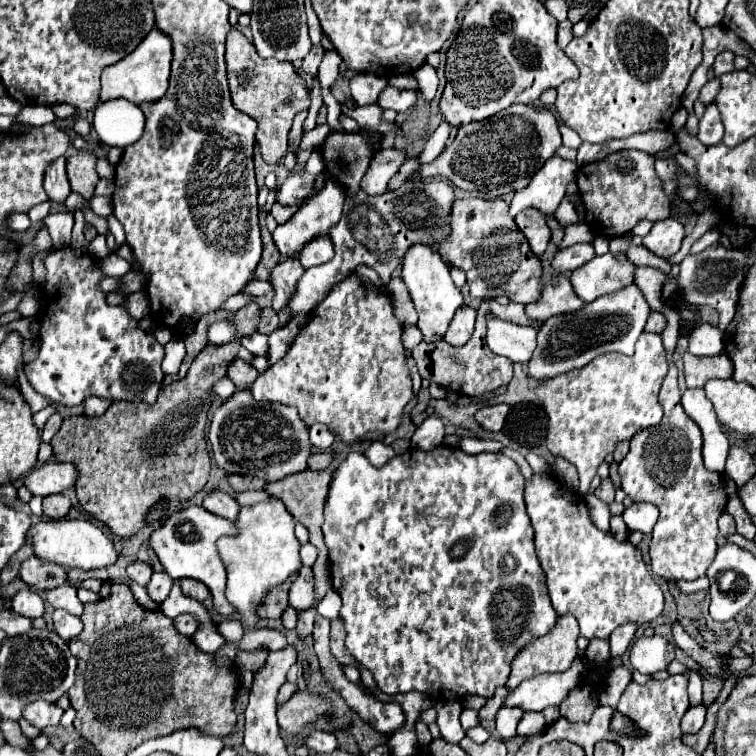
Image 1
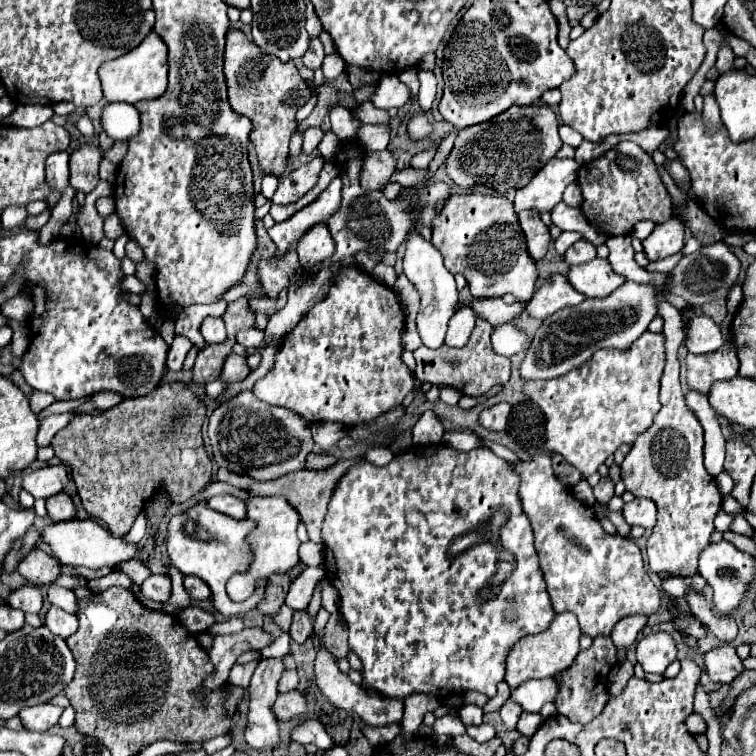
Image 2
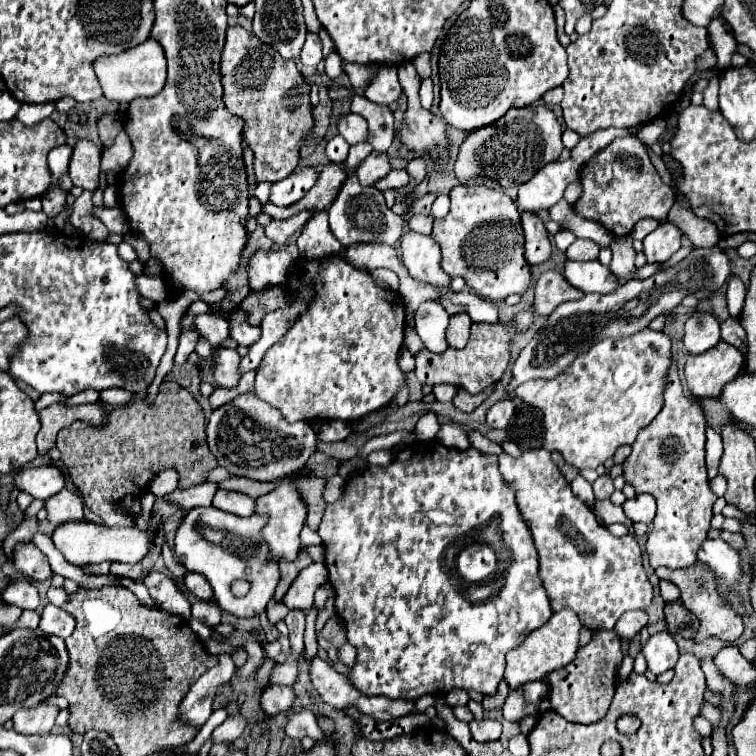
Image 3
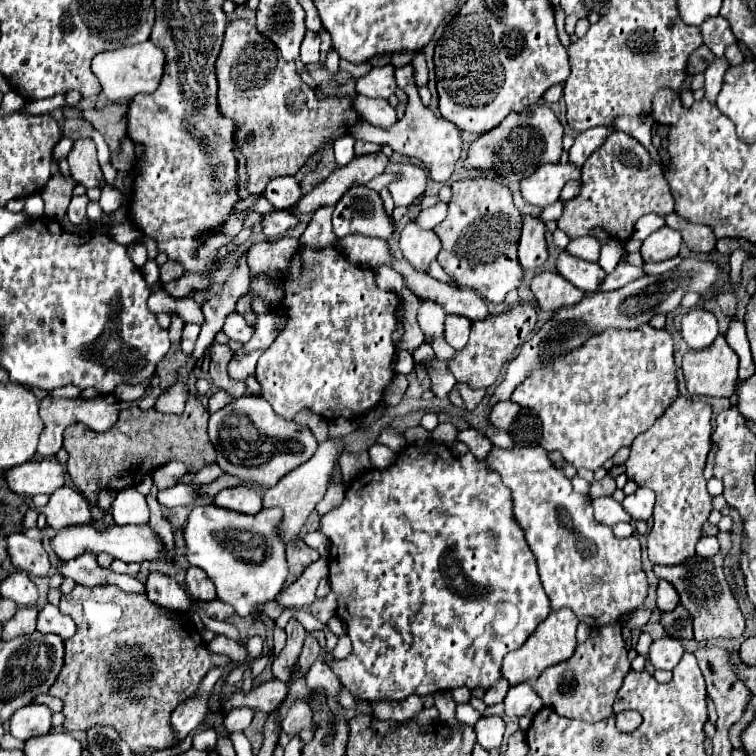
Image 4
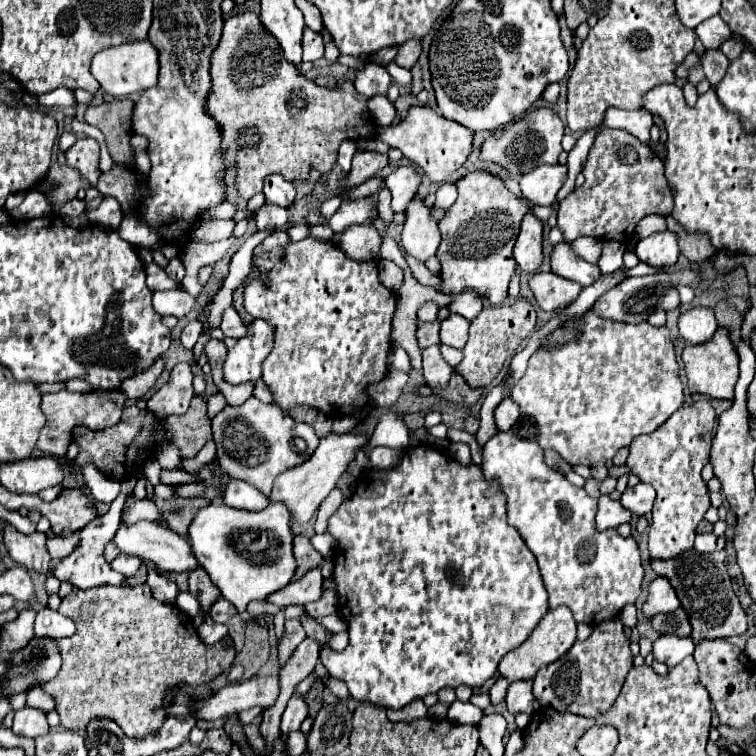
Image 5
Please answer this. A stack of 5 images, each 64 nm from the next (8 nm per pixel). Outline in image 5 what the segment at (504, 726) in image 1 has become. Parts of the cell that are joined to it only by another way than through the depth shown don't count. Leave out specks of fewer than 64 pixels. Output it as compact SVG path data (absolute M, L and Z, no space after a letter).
M532 680L512 682L508 688L508 694L506 694L506 704L512 714L518 714L518 712L534 714L536 708L540 708L540 704L532 692Z

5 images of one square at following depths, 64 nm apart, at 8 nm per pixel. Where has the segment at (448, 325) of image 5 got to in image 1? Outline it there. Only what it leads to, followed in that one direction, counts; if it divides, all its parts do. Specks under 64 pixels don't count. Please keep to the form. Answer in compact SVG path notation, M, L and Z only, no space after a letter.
M470 306L458 308L456 316L450 322L450 328L448 328L444 340L452 346L464 346L474 332L474 320L476 320L474 308L470 308Z

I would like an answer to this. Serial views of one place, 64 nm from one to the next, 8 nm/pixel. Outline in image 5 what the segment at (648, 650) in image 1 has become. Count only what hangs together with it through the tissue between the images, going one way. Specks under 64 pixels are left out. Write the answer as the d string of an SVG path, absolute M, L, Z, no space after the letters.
M660 636L654 642L654 658L666 666L680 664L686 656L694 652L694 642L690 636Z

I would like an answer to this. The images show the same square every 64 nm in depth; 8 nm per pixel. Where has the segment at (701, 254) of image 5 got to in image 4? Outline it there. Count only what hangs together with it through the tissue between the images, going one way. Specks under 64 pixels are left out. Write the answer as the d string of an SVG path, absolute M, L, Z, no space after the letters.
M676 212L666 216L666 226L678 230L682 234L682 242L692 252L712 252L716 246L716 238L714 238L712 228L700 226L700 224L690 224L688 220L680 218Z

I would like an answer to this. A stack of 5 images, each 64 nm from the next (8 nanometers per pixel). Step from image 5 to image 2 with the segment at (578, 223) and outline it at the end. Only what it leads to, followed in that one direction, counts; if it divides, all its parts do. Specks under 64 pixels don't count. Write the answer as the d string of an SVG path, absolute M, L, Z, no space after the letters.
M620 142L604 156L584 164L578 172L578 182L584 196L582 212L592 224L600 226L606 236L630 234L634 224L640 220L652 220L658 224L672 216L670 194L658 176L656 164L650 154L640 150L638 144Z

